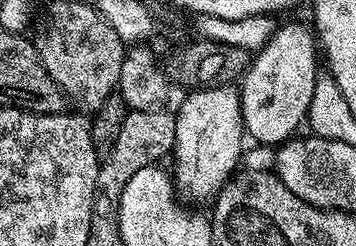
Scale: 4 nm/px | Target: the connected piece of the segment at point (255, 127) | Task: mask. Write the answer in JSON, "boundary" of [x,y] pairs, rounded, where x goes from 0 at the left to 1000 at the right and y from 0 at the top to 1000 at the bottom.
{"boundary":[[[795,98],[778,110],[753,159],[753,183],[728,199],[711,224],[708,264],[685,297],[669,341],[674,427],[680,431],[680,480],[685,484],[685,533],[708,553],[722,589],[784,593],[801,569],[817,569],[834,549],[831,516],[857,500],[871,447],[874,402],[882,398],[885,333],[893,305],[888,276],[888,228],[893,244],[893,163],[879,118],[854,98]]]}

